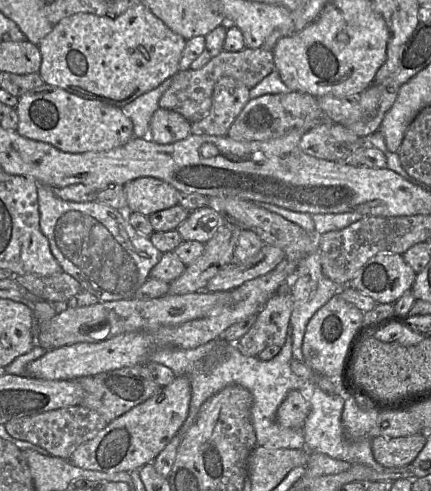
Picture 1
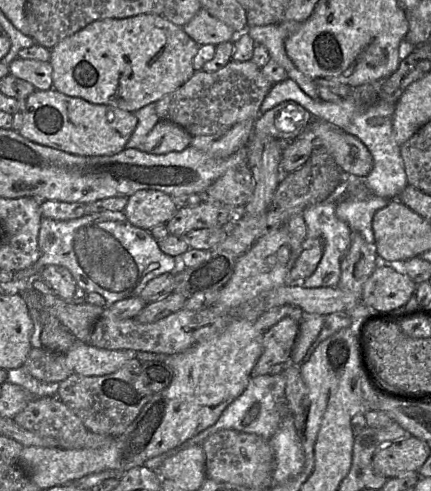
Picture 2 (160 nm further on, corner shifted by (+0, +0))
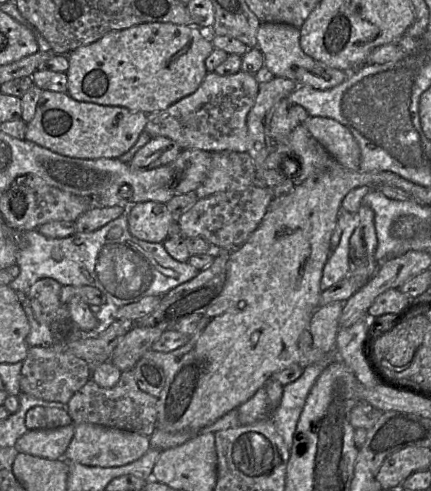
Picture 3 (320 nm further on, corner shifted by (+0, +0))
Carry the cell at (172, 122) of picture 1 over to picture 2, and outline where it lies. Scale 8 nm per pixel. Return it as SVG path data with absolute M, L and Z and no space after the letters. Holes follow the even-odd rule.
M159 120L138 149L154 155L181 152L190 146L191 140L192 136L182 127Z

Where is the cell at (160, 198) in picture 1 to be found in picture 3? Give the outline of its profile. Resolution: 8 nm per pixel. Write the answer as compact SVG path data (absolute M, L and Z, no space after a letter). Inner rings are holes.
M146 201L136 203L128 213L130 233L143 241L163 243L168 238L175 217L166 204Z

